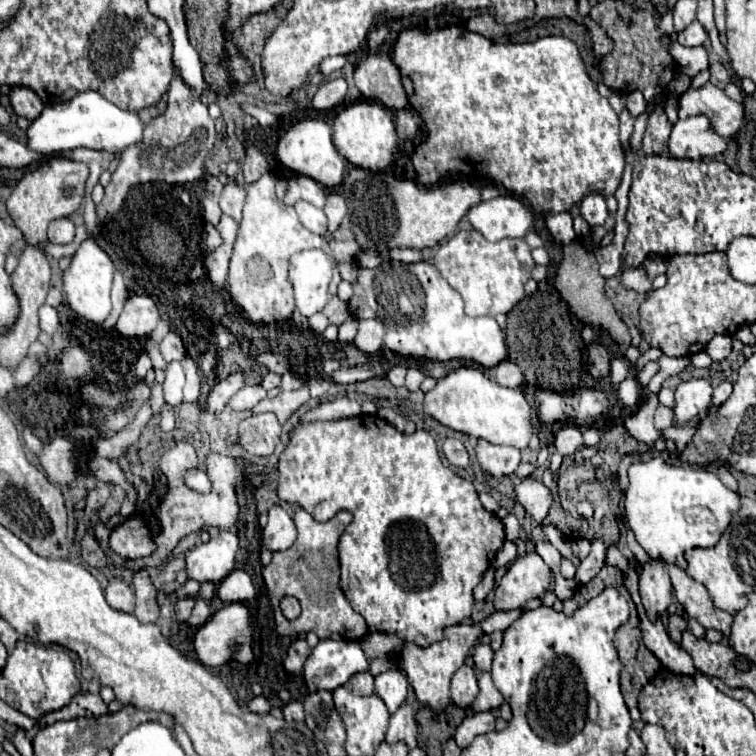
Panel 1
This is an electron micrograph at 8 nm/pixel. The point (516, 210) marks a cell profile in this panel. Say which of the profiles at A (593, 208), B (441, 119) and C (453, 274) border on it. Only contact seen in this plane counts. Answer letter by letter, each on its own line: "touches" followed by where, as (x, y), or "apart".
A: apart
B: touches (521, 200)
C: touches (498, 240)

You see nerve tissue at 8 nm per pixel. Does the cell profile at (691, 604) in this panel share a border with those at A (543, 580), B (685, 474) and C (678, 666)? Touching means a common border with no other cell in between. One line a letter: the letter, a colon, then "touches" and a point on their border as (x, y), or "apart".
A: apart
B: touches (676, 565)
C: apart

